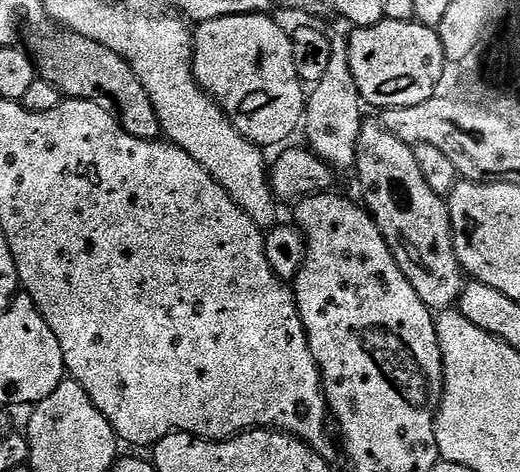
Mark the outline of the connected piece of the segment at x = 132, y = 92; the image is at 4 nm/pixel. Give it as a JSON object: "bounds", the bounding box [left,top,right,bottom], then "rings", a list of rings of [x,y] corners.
{"bounds":[33,28,160,142],"rings":[[[55,28],[52,34],[43,34],[36,40],[33,57],[38,77],[56,86],[64,99],[96,102],[101,108],[111,111],[129,136],[150,142],[160,137],[157,112],[153,112],[149,92],[145,92],[145,88],[141,88],[141,80],[133,76],[133,68],[129,68],[117,52],[105,48],[105,44],[97,44],[97,40],[89,40],[72,30]]]}

